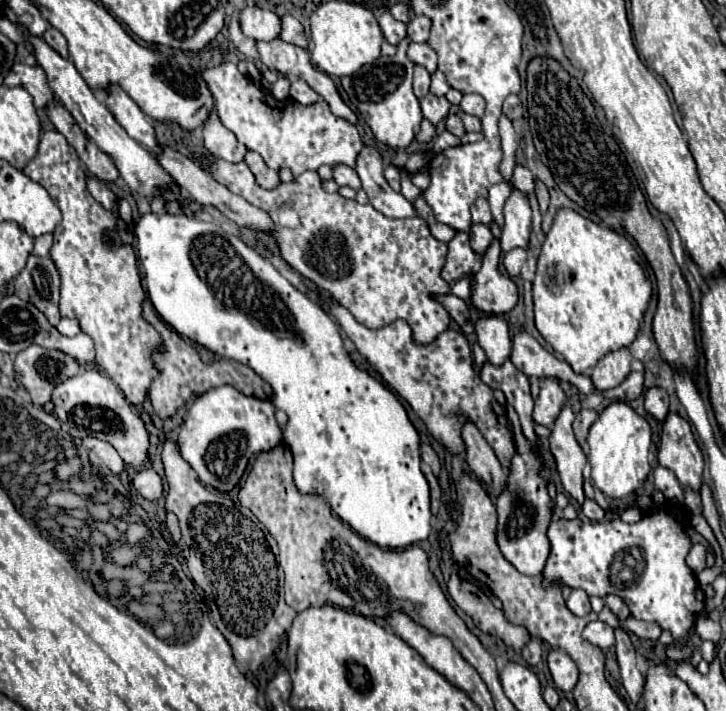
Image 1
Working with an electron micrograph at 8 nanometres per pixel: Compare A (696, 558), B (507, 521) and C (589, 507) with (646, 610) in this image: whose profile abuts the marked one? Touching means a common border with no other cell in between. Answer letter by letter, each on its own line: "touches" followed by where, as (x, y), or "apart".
A: touches (686, 561)
B: touches (549, 545)
C: touches (598, 520)

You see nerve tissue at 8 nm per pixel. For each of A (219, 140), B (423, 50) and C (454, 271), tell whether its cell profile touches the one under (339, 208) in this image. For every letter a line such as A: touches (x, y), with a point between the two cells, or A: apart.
A: touches (226, 160)
B: apart
C: touches (443, 265)

